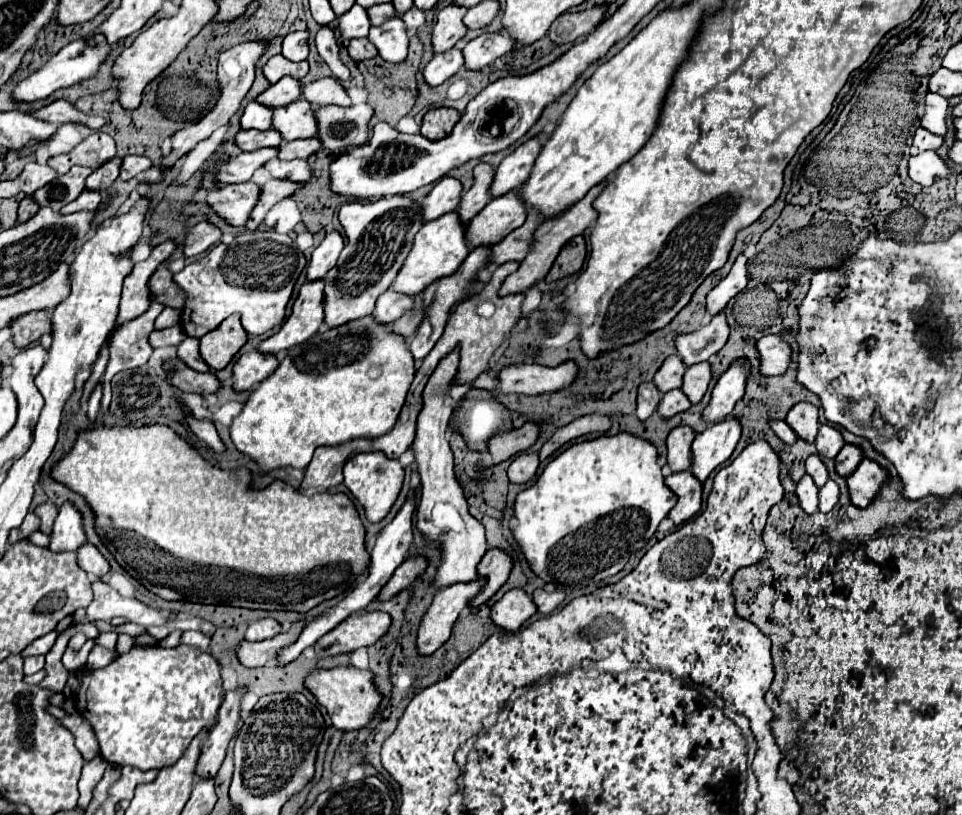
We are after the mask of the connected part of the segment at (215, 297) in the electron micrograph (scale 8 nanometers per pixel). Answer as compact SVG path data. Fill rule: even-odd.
M256 230L256 232L244 232L236 236L230 244L216 244L210 248L210 252L194 262L188 262L182 272L174 274L174 282L178 288L186 294L186 302L182 308L180 326L186 336L190 338L202 338L216 326L220 326L222 320L226 320L232 314L240 316L240 322L246 330L246 334L264 334L272 330L274 326L280 326L286 314L286 304L292 296L292 288L300 276L300 272L306 268L304 254L296 248L294 240L286 234L278 234L274 230Z

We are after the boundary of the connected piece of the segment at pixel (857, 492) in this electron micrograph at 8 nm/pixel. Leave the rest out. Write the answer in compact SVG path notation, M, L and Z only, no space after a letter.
M864 458L858 464L858 468L846 478L848 492L850 492L850 502L858 508L868 506L886 478L888 478L888 474L886 474L884 468L880 468L872 460Z

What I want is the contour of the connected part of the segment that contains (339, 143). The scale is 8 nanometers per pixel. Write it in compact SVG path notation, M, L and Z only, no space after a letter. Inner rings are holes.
M356 104L348 108L340 106L314 106L318 124L318 140L328 150L348 150L362 146L368 138L368 122L372 110L368 104Z

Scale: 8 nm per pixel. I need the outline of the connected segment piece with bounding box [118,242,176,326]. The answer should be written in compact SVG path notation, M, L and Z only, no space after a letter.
M164 242L156 248L152 248L152 254L148 260L138 262L134 270L126 276L124 290L122 290L122 302L118 312L118 326L122 326L128 320L134 320L136 316L144 314L150 306L150 294L146 290L146 282L150 280L150 274L176 250L174 242Z

